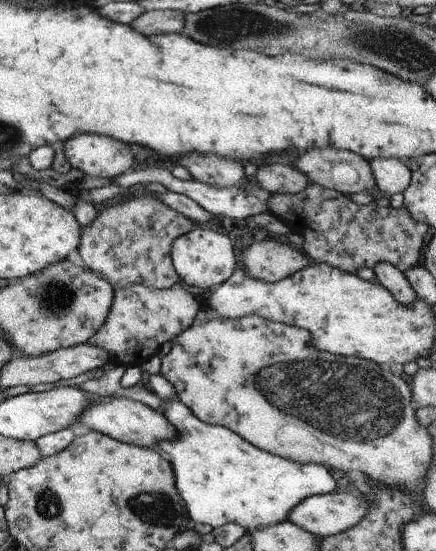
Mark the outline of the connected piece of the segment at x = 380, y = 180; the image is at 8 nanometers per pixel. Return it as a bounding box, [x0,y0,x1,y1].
[370,159,413,193]

